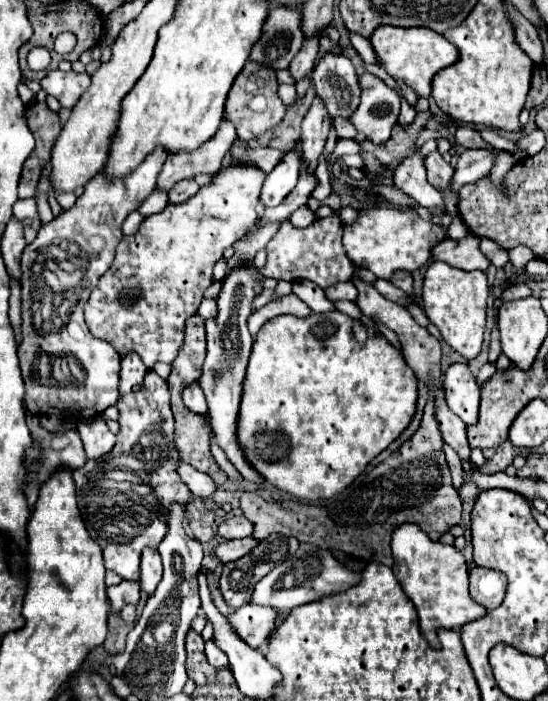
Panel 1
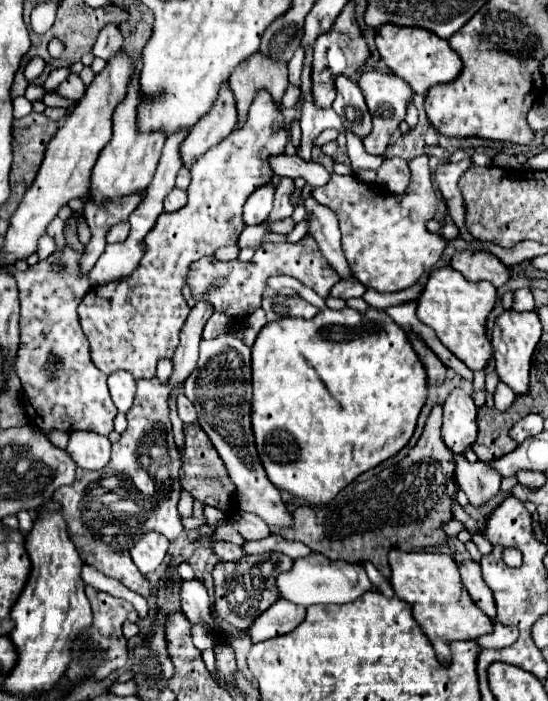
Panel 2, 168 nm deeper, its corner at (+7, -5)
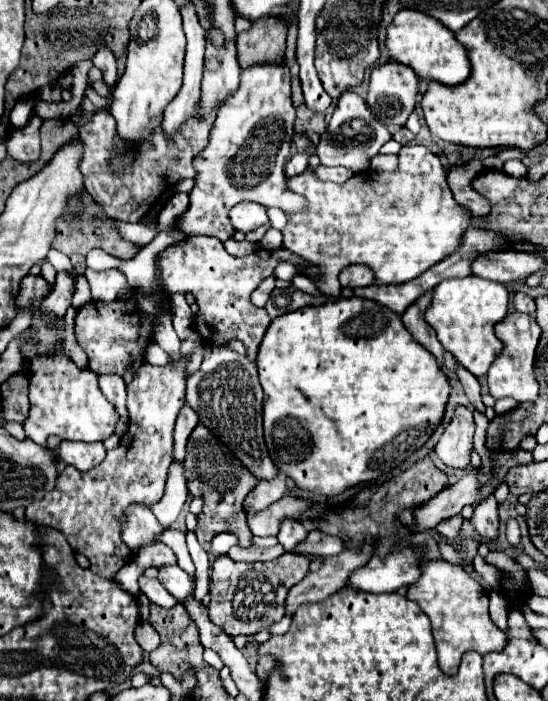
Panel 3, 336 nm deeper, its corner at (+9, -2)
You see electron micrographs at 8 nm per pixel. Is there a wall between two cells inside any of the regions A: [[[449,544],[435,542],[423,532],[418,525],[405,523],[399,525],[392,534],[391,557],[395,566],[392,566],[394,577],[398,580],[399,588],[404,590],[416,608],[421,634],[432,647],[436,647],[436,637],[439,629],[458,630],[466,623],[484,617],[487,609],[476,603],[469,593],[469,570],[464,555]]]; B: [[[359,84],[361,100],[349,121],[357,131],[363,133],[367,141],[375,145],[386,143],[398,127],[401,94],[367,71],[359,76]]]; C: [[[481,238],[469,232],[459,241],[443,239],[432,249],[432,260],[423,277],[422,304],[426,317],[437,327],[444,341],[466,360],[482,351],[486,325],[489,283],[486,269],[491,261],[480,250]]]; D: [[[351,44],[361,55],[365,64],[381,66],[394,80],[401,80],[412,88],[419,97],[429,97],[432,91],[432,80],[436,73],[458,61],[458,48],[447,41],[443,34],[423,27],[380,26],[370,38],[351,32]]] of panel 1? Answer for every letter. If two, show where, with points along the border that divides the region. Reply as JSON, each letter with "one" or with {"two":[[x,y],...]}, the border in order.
{"A":"one","B":"one","C":{"two":[[432,259],[444,260],[448,264],[464,270],[478,269],[484,271]]},"D":{"two":[[369,38],[368,40],[374,49],[380,65]]}}

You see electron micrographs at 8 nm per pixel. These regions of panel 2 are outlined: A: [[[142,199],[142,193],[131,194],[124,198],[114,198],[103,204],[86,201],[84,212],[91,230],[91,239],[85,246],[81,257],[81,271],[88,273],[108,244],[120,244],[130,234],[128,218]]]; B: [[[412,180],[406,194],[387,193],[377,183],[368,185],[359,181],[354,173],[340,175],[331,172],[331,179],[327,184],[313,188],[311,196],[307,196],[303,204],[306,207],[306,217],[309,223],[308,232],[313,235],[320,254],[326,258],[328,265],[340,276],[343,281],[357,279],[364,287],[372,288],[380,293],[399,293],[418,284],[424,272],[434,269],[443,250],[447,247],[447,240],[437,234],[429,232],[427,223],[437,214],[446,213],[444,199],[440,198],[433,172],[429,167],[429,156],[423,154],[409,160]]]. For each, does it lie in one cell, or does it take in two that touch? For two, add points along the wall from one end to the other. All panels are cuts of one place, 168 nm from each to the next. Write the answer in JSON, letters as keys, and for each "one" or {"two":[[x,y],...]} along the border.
{"A":{"two":[[127,221],[119,221],[108,231],[105,239],[109,243]]},"B":{"two":[[311,195],[322,204],[330,207],[337,215],[342,251],[354,278]]}}

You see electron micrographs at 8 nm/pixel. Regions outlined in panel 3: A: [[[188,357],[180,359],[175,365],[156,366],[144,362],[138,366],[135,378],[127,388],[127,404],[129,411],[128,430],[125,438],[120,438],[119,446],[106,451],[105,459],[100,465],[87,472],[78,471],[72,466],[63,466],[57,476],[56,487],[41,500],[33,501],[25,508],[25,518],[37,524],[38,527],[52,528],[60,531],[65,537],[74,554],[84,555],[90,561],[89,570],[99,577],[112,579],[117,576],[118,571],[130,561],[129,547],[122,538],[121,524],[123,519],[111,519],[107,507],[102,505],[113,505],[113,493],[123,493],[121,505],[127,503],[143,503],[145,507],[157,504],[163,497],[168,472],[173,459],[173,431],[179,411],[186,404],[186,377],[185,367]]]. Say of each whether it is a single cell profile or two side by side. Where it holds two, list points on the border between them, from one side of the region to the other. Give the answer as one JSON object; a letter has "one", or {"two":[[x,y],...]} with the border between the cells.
{"A":"one"}

